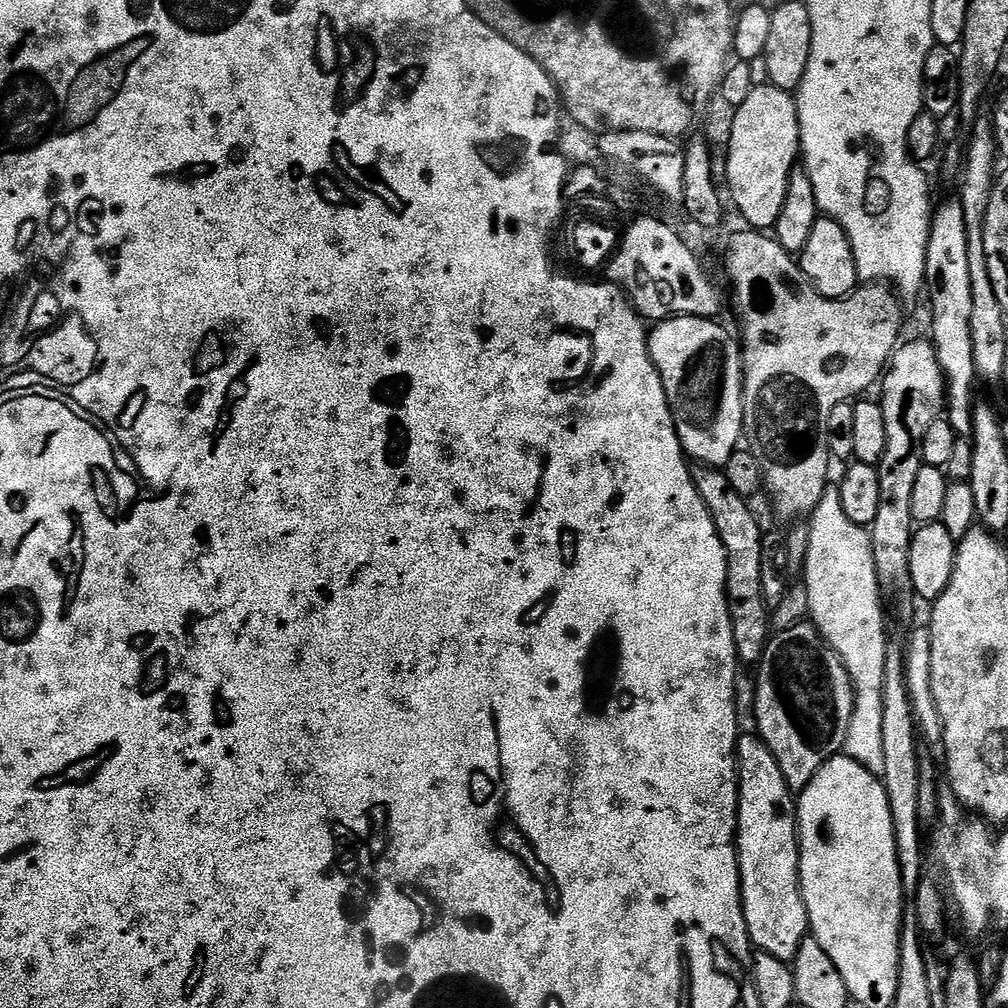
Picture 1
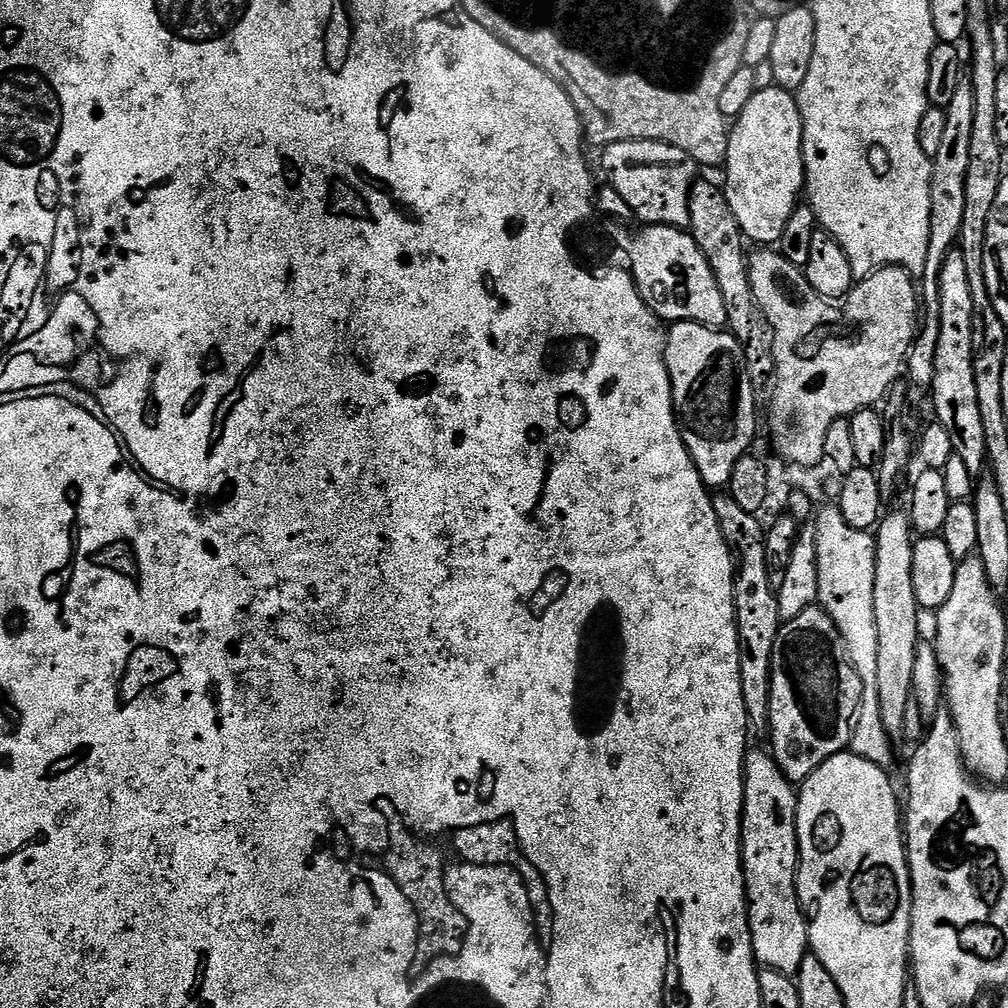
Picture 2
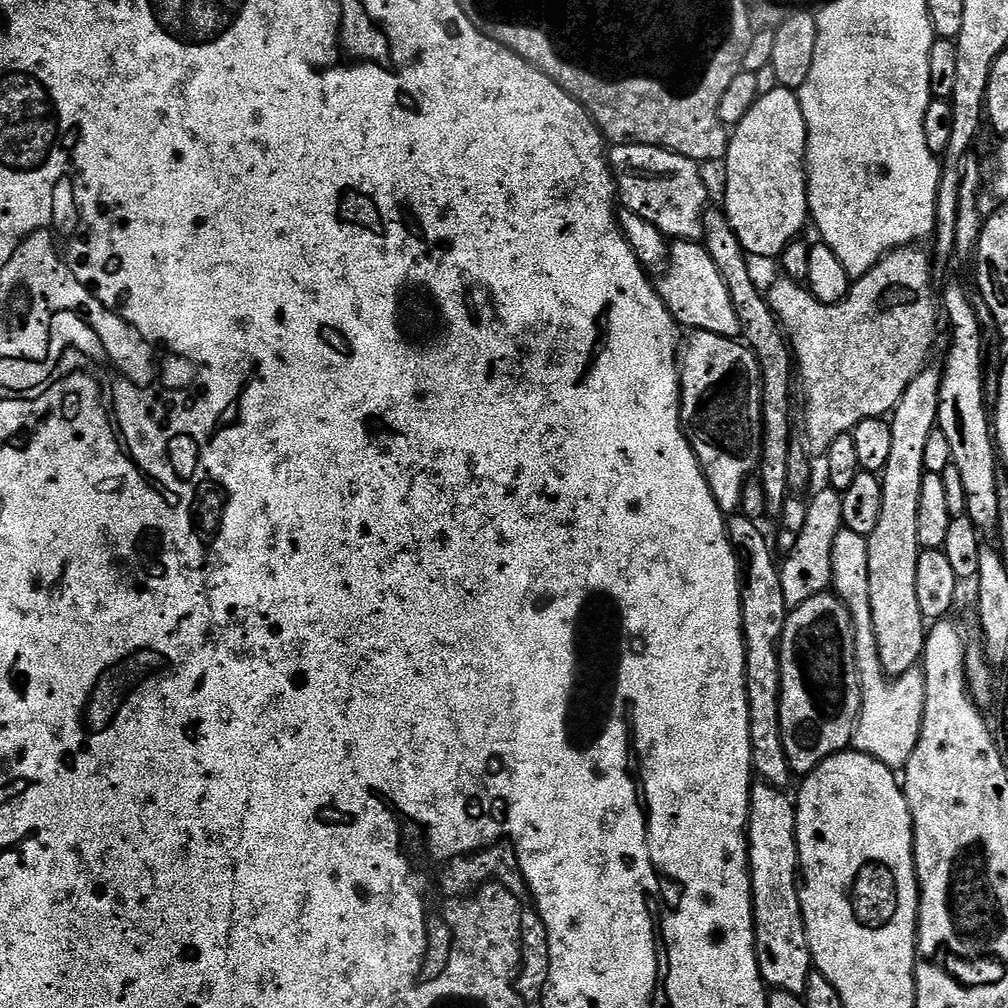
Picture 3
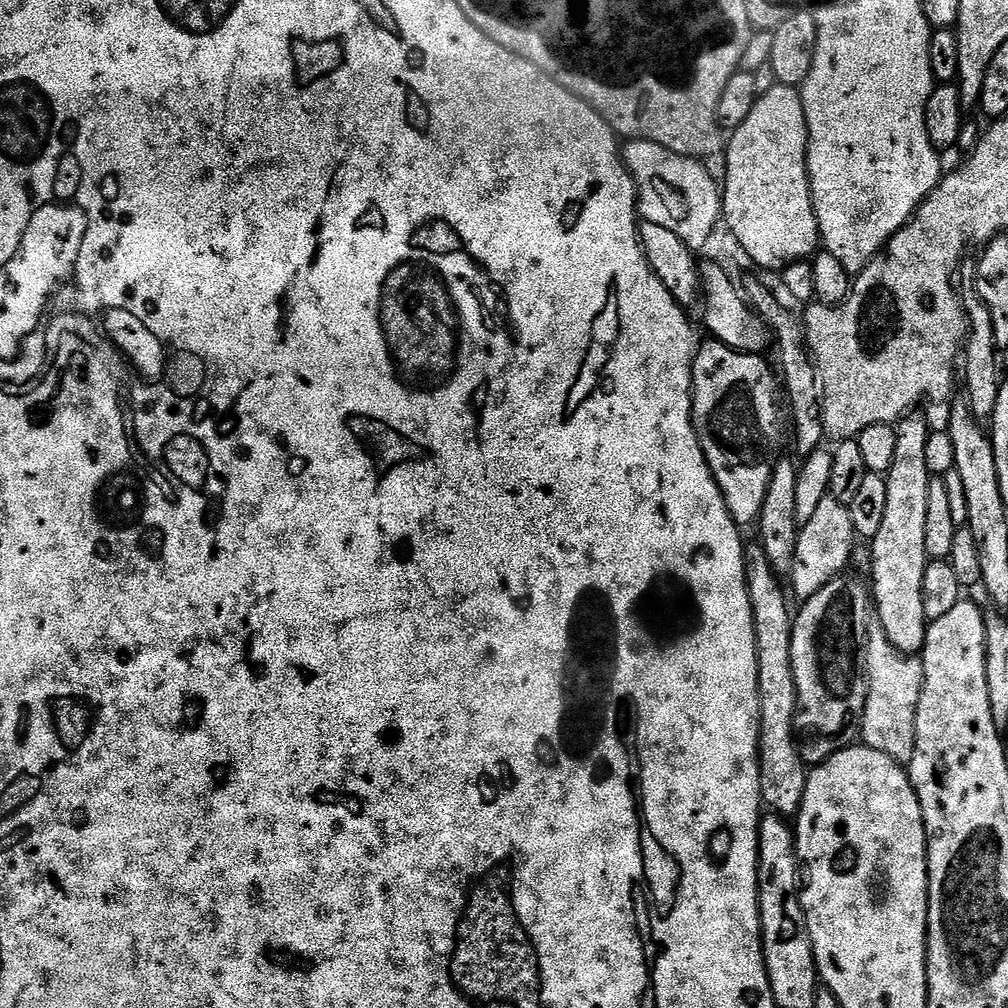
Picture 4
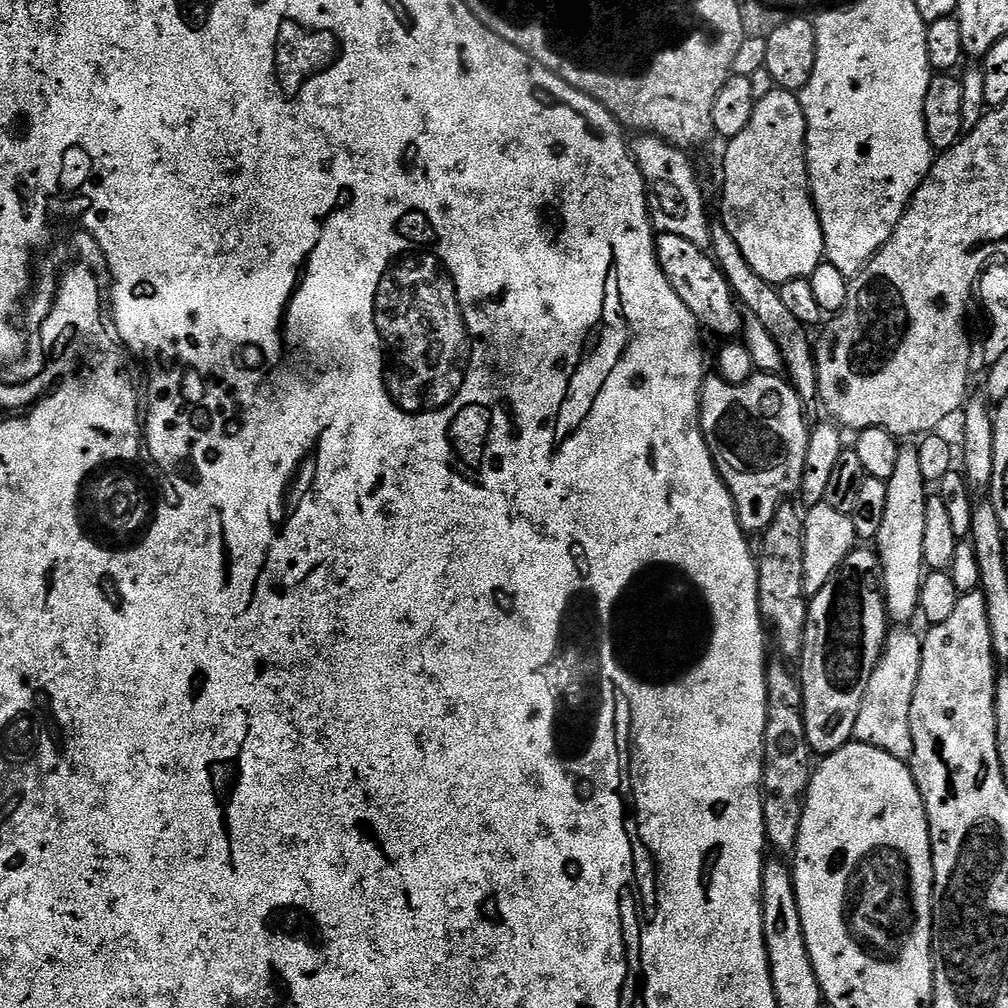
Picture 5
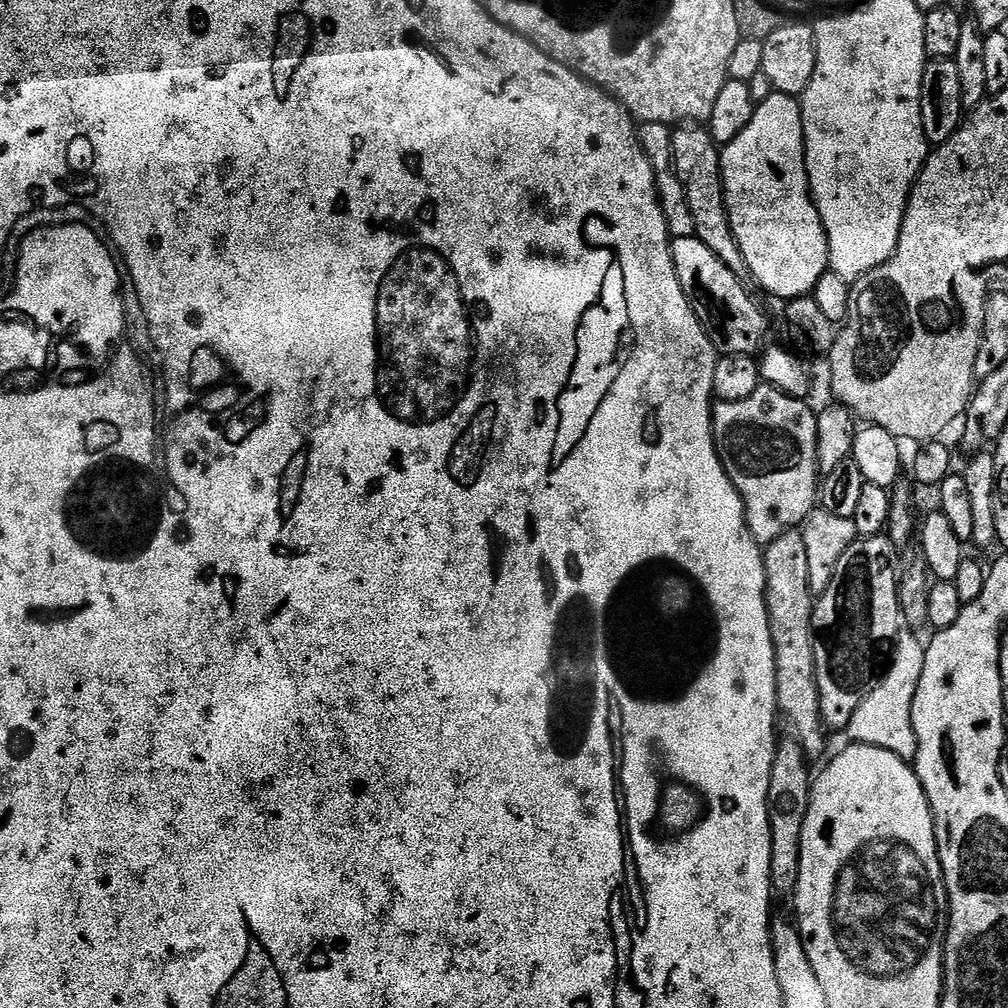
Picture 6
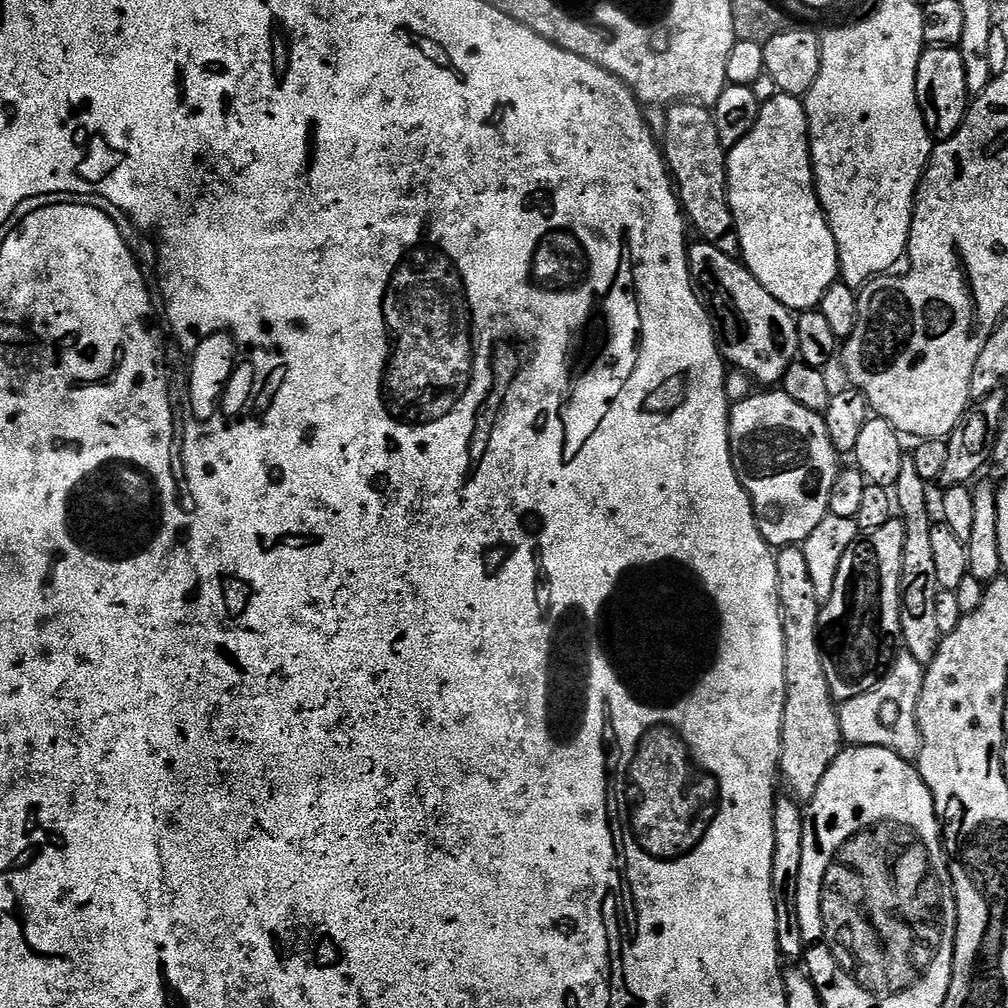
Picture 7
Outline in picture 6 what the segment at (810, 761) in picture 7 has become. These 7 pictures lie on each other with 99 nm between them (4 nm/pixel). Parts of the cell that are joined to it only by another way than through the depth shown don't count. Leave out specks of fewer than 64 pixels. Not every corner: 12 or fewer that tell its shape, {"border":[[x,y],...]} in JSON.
{"border":[[800,528],[763,549],[776,706],[809,758],[828,748]]}

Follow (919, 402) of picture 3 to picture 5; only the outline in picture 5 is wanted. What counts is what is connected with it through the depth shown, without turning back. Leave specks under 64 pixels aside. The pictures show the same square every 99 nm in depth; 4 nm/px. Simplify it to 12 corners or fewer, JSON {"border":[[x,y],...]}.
{"border":[[901,447],[874,541],[884,604],[911,625],[926,575],[929,485]]}

